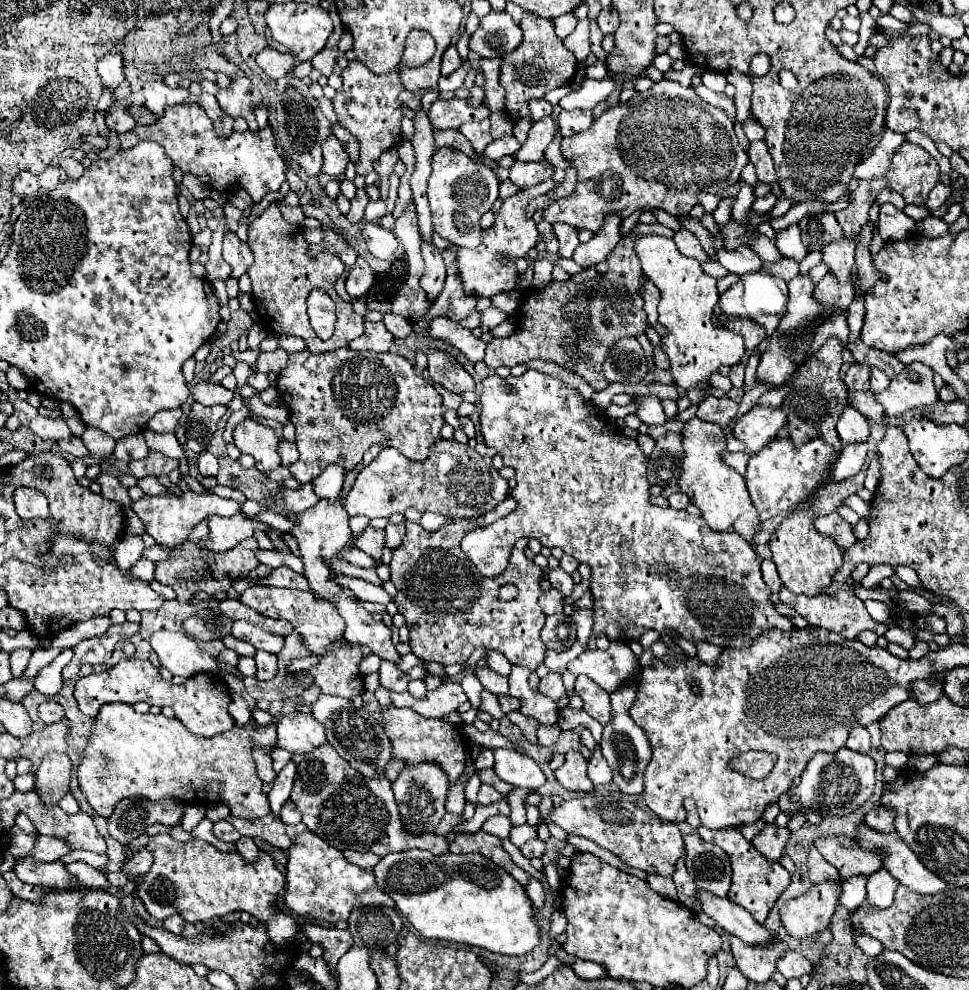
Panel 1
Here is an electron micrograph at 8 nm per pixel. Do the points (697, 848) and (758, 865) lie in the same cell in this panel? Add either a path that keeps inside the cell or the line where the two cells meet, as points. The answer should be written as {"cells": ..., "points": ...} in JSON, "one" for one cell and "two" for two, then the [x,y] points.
{"cells":"two","points":[[696,832],[706,842],[715,844],[729,856],[732,869],[732,883],[727,893],[727,898]]}

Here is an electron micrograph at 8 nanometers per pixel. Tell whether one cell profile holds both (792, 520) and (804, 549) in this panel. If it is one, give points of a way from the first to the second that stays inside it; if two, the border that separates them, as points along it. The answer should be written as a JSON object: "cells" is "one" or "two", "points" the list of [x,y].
{"cells":"one","points":[[796,537]]}

